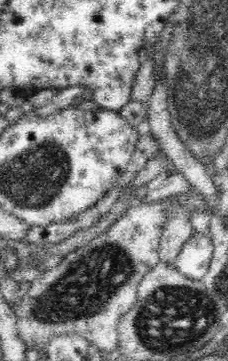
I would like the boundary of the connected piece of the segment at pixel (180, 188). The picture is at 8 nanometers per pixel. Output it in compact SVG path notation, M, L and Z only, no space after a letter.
M165 171L147 184L147 194L143 203L163 201L171 198L171 195L189 195L193 193L193 189L180 172Z

